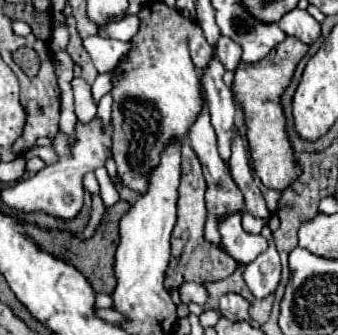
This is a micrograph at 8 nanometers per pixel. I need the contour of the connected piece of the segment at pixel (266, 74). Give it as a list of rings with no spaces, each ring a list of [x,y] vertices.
[[[286,37],[278,47],[274,47],[264,59],[256,63],[240,63],[234,71],[234,81],[232,81],[232,93],[234,99],[242,105],[244,113],[244,123],[246,123],[246,139],[250,147],[250,157],[254,165],[254,173],[260,177],[260,181],[270,187],[282,191],[284,187],[290,185],[290,179],[298,175],[298,165],[294,163],[294,151],[288,143],[284,125],[286,119],[282,115],[280,107],[280,95],[288,87],[294,69],[298,61],[306,55],[308,45],[300,43],[294,37]]]

